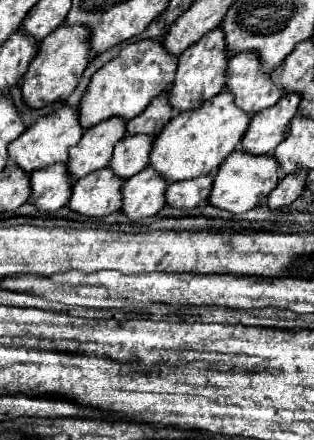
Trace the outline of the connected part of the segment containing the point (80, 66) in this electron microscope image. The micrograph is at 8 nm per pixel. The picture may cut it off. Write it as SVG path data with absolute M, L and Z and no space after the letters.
M61 24L53 30L43 42L39 42L39 52L31 60L29 70L23 76L23 98L31 108L43 108L47 104L65 100L79 84L83 70L87 68L89 60L93 58L93 50L89 46L89 28L75 24Z

